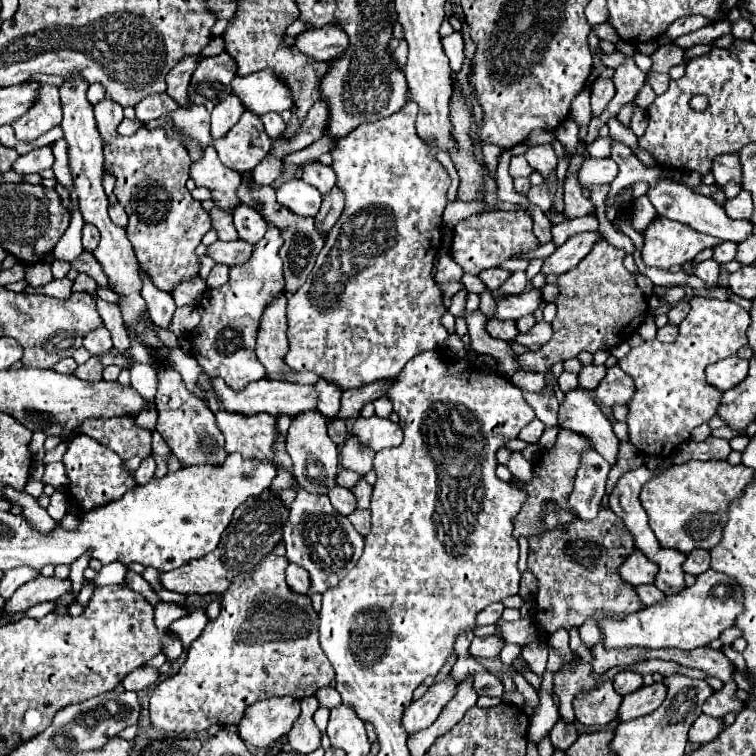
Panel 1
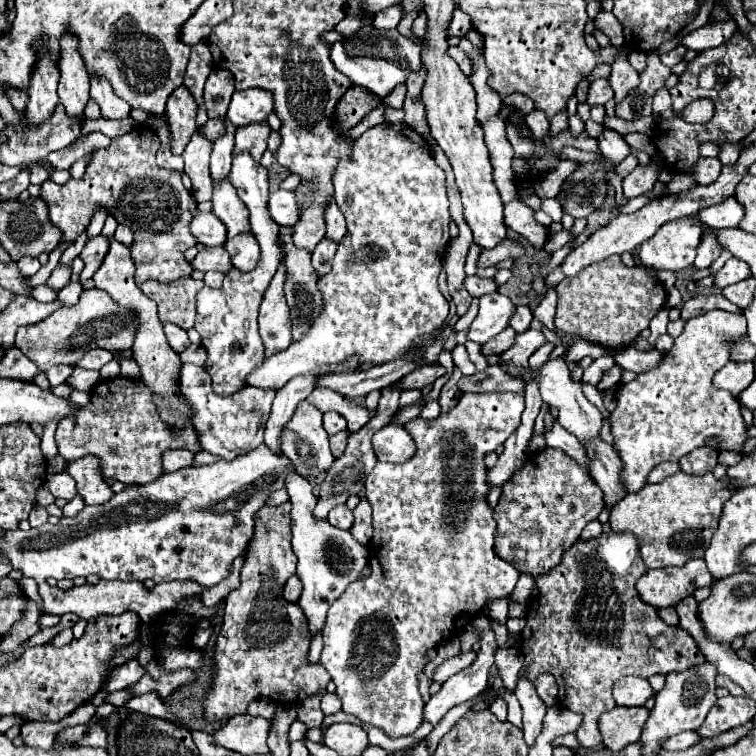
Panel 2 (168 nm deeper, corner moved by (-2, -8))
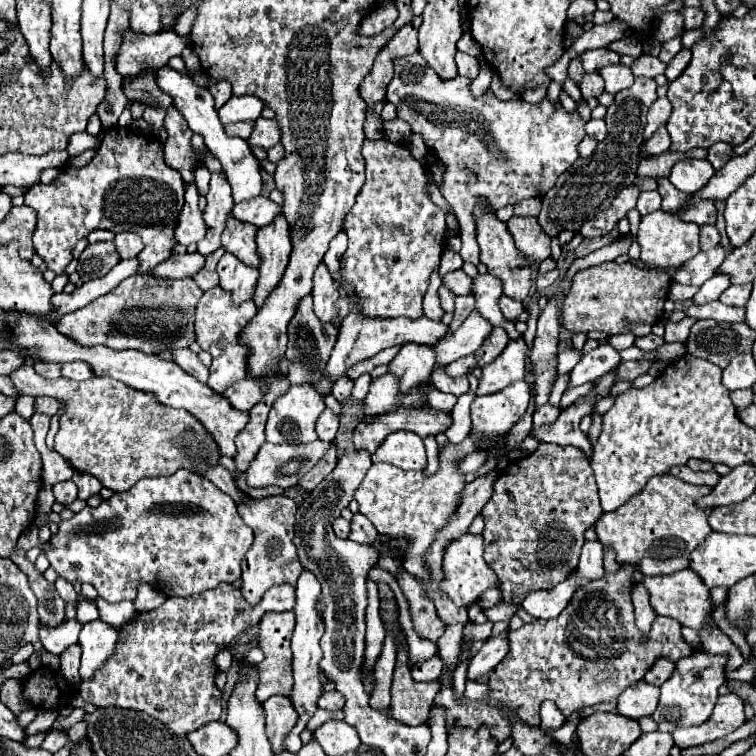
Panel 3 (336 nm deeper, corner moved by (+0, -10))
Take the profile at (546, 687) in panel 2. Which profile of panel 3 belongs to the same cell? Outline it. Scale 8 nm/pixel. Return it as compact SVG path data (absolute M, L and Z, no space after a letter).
M543 702L543 706L541 706L541 732L545 734L545 732L549 732L549 730L555 730L555 728L559 728L559 726L563 726L563 722L565 722L565 716L557 710L557 706L553 704L553 702Z

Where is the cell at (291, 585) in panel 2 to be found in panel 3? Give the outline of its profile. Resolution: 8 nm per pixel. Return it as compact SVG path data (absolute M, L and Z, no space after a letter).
M221 584L213 590L205 590L205 594L197 594L193 598L167 598L163 606L147 612L135 612L135 616L119 630L115 654L107 658L107 662L93 674L89 680L81 680L79 692L81 696L97 706L97 708L107 708L107 706L117 706L117 708L129 708L129 710L139 710L145 712L165 726L173 730L177 736L185 736L185 732L193 732L199 726L219 720L223 702L221 702L221 692L215 684L215 674L217 674L217 664L215 656L227 648L241 632L249 630L251 626L257 626L267 612L287 612L293 610L295 606L295 586L291 584L281 584L273 586L267 590L261 598L259 604L249 604L241 590L235 588L233 584Z

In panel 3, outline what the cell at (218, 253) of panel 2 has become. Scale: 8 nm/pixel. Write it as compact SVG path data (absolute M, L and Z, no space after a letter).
M173 254L157 270L153 270L155 278L187 278L193 276L201 266L205 264L205 258L201 254Z

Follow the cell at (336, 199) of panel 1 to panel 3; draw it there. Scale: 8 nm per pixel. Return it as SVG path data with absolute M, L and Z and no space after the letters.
M319 264L313 278L313 310L321 322L333 322L337 316L337 298L337 284L333 282L325 264Z

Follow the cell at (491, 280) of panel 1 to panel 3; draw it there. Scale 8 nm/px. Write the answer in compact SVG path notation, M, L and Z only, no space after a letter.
M463 270L447 272L441 278L441 284L445 284L445 288L449 288L453 294L469 294L471 292L471 278Z

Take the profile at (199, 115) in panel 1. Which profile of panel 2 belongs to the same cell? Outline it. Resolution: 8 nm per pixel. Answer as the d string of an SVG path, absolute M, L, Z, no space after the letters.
M209 118L205 124L203 124L203 128L201 128L201 132L203 132L203 136L207 138L207 140L217 140L223 132L225 132L225 124L223 124L223 120L217 120L217 118Z

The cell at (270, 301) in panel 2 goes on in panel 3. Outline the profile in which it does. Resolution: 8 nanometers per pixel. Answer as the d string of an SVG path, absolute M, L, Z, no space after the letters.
M283 214L273 218L269 226L257 230L257 250L261 256L261 266L253 302L255 306L261 306L269 296L269 292L279 284L291 254L289 222L285 222Z

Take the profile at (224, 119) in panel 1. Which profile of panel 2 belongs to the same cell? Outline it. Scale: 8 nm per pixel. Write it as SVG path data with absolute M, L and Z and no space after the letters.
M225 118L225 134L213 142L211 152L211 178L217 182L231 172L231 152L233 152L233 134L235 126Z

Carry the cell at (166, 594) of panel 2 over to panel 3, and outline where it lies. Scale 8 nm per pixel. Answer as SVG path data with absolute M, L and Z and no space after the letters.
M81 600L79 606L77 606L77 620L81 624L87 624L87 622L93 622L99 618L99 612L97 612L97 606L91 602L91 600Z

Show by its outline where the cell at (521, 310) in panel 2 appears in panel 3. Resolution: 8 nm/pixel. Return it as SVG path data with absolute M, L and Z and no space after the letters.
M501 296L499 298L499 308L501 308L501 312L503 312L503 316L507 320L515 320L523 312L523 304L517 302L517 300L511 300L507 296Z

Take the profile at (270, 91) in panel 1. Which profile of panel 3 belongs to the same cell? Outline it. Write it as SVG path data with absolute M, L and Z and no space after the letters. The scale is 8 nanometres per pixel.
M231 96L229 102L217 110L217 114L219 114L219 120L223 124L231 124L231 122L257 120L261 116L261 110L263 110L263 104L259 102L259 98Z

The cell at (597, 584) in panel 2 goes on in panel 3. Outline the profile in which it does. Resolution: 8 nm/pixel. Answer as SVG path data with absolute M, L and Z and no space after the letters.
M621 566L617 574L605 574L601 580L577 590L557 618L523 624L523 628L509 632L511 652L493 668L487 680L487 700L471 702L465 696L457 700L453 688L443 688L435 698L435 706L445 708L447 732L449 726L469 726L473 730L485 726L493 734L493 740L503 744L511 738L511 714L527 726L539 726L539 708L545 698L553 700L569 716L575 710L617 698L627 686L639 682L659 656L673 662L689 656L693 650L683 640L681 626L673 618L657 616L649 642L641 642L631 602L633 572L633 566Z

